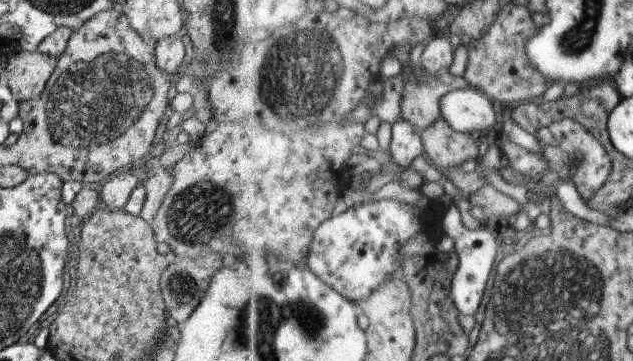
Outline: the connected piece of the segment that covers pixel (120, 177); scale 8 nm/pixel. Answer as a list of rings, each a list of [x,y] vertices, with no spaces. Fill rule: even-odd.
[[[129,170],[113,176],[100,192],[102,207],[108,210],[123,210],[133,189],[139,185],[138,176]]]

